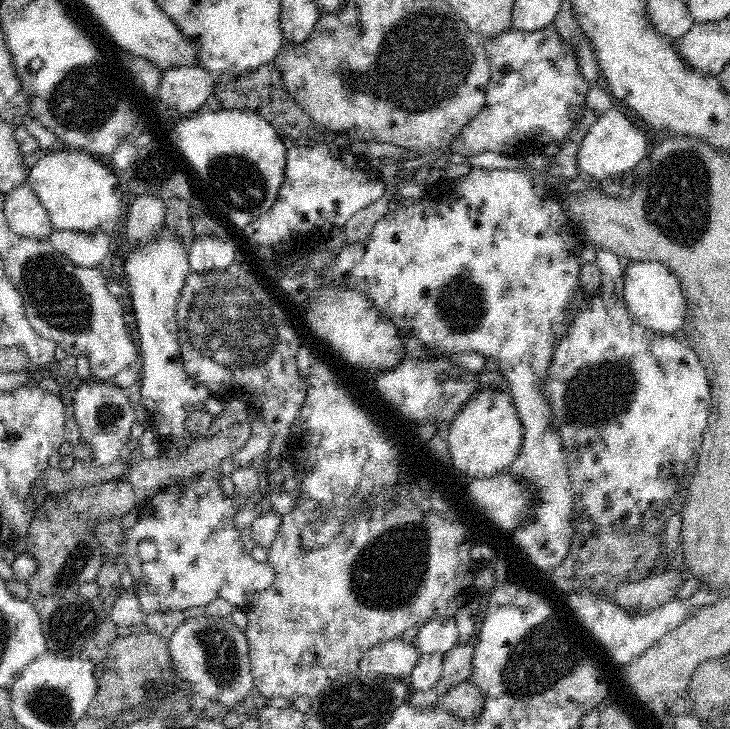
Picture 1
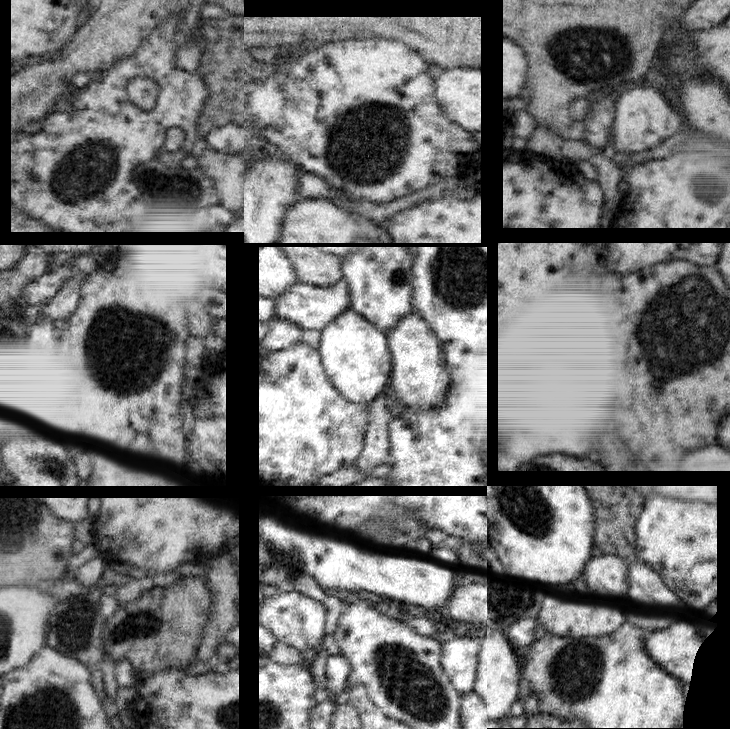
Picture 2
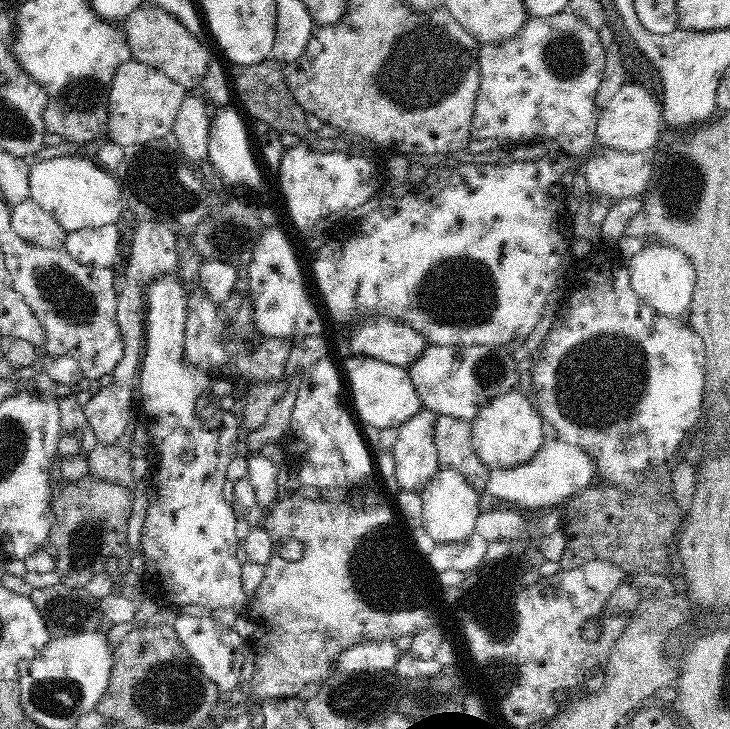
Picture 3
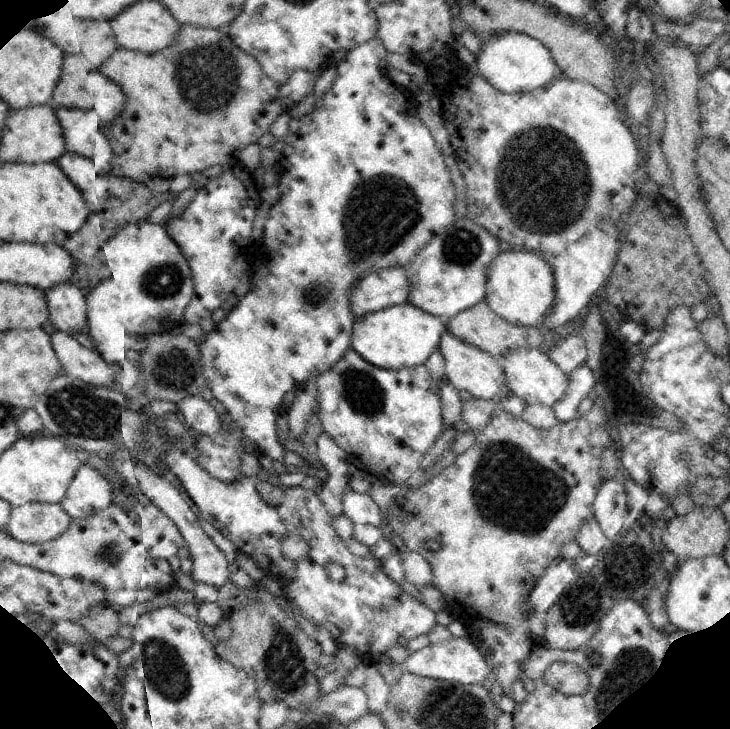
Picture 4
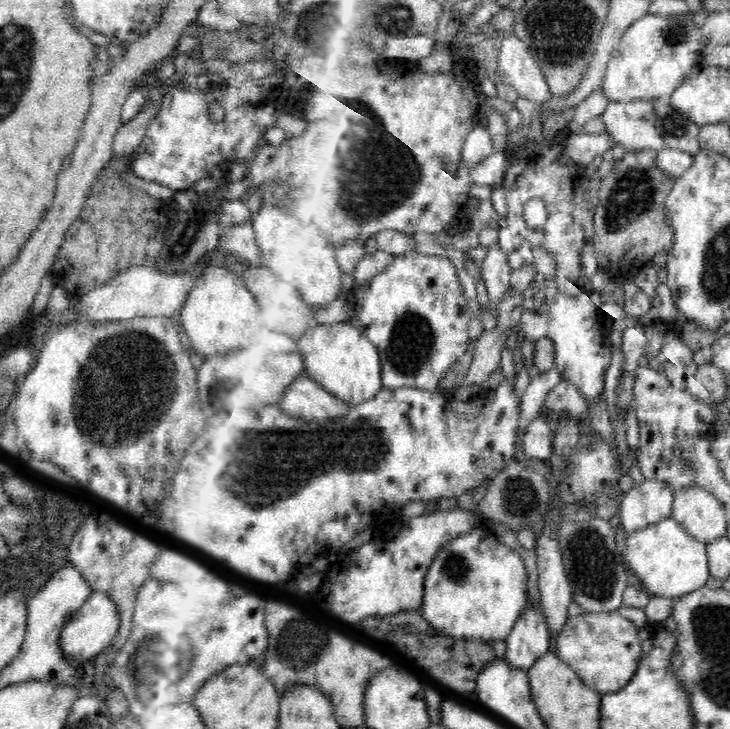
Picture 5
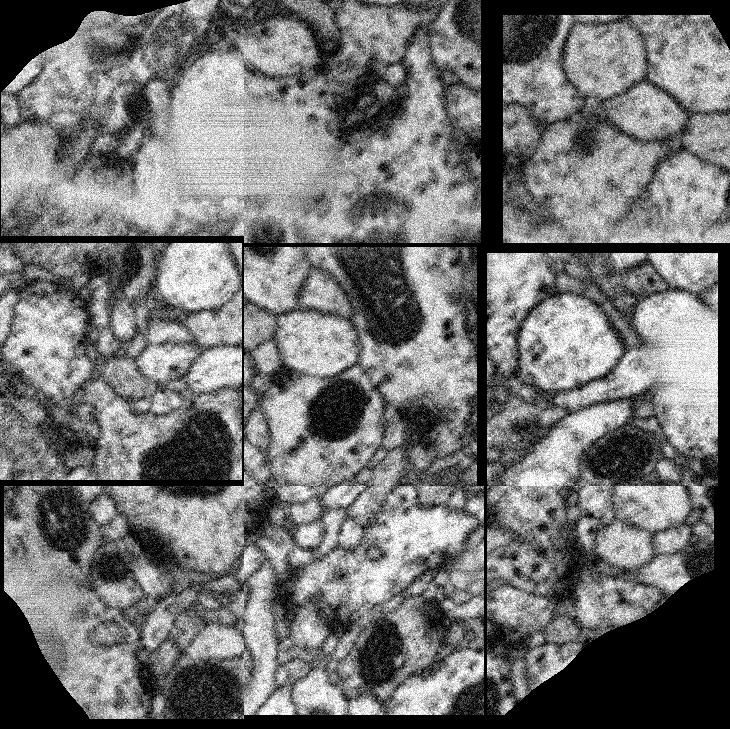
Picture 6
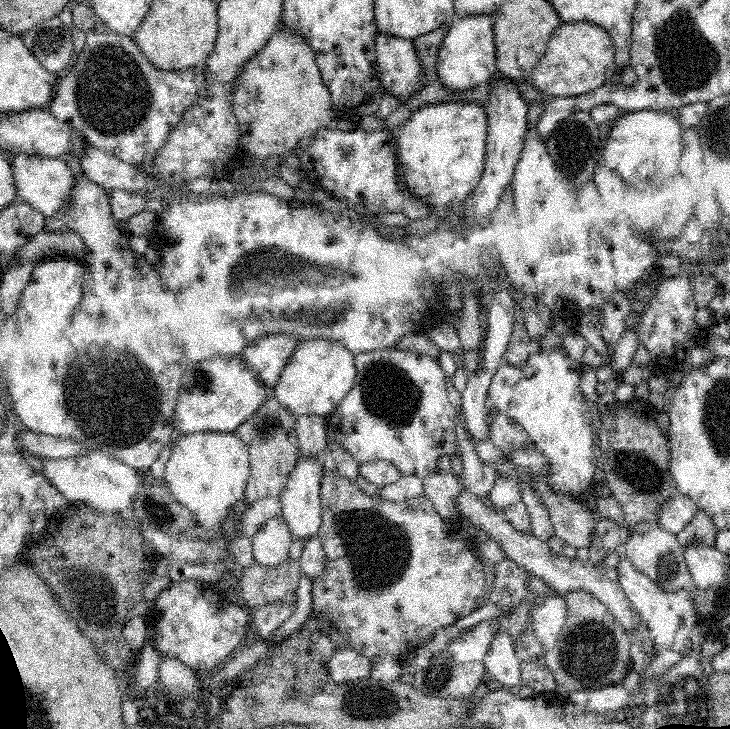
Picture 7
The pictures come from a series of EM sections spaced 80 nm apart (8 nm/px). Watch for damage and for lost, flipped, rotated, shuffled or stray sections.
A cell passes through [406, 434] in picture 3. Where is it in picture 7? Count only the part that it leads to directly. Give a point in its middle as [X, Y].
[300, 500]

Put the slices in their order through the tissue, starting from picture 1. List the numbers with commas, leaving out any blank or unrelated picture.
1, 2, 3, 4, 5, 6, 7

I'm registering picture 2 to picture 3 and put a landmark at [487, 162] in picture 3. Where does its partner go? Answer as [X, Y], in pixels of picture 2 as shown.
[595, 247]

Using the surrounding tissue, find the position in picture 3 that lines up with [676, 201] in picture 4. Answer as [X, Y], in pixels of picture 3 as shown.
[683, 483]

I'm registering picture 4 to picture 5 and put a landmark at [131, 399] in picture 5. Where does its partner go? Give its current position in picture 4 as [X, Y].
[527, 176]

